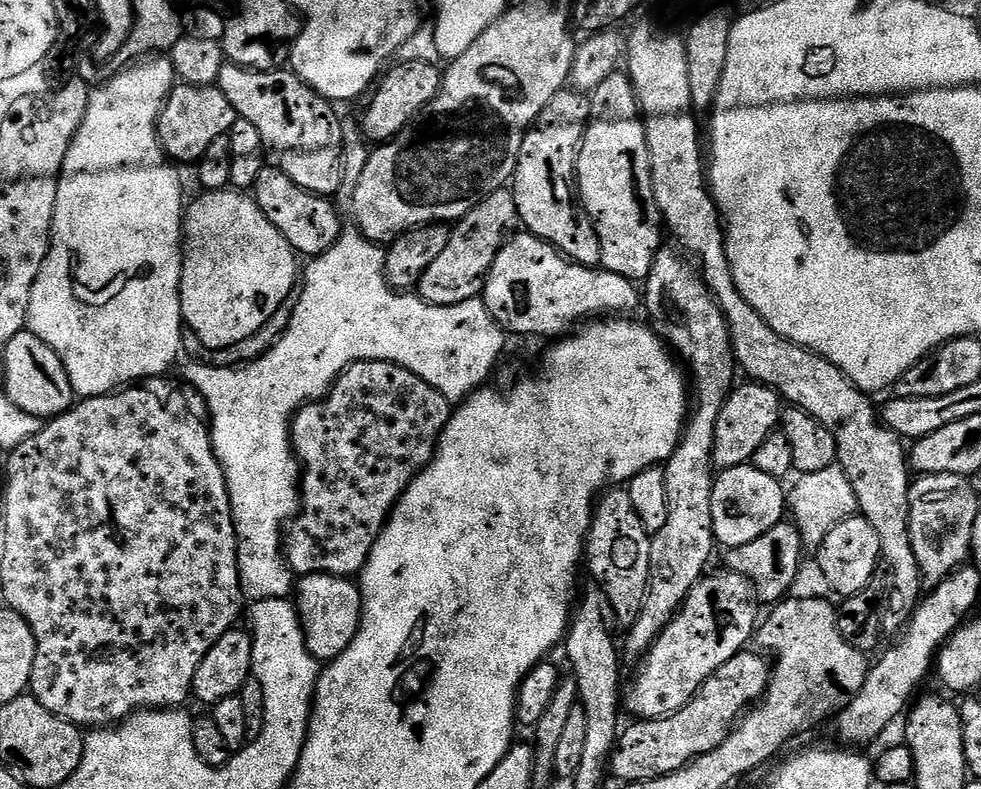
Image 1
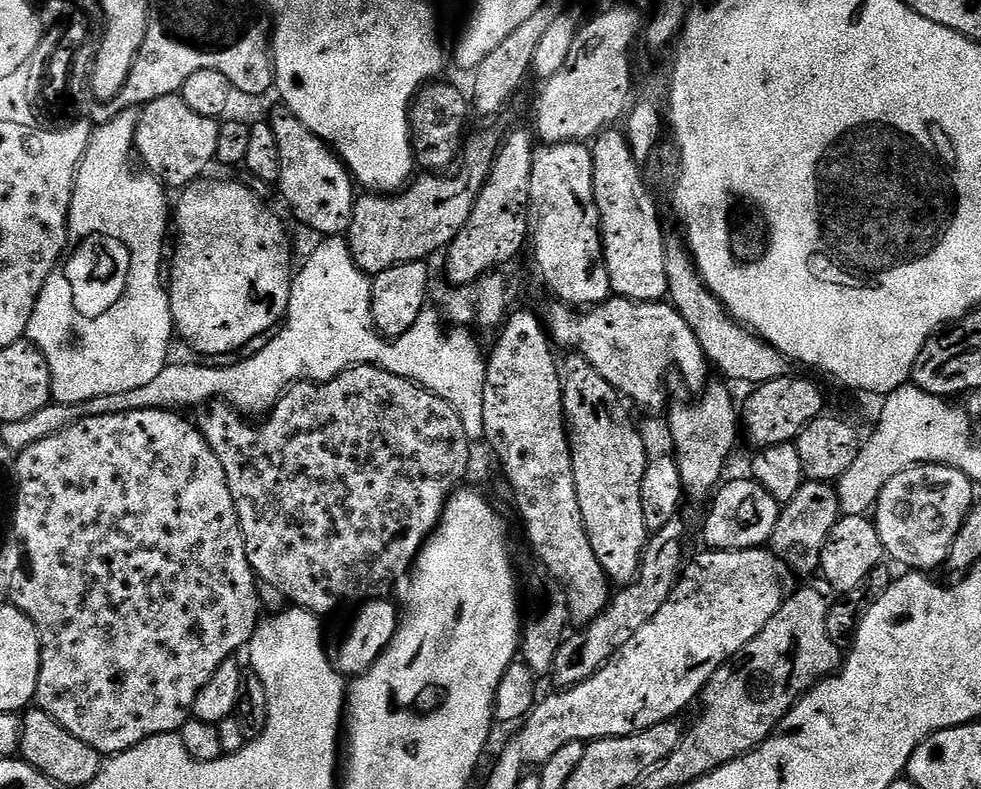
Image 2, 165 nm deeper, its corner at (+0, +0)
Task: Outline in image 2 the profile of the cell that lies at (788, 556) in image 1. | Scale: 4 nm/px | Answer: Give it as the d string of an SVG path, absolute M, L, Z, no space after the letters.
M808 480L798 490L798 494L794 494L794 498L790 498L790 502L781 507L780 517L772 531L771 551L796 572L801 572L804 576L815 573L820 566L822 546L826 546L826 538L830 538L830 530L834 530L841 515L840 495L836 493L836 484Z

